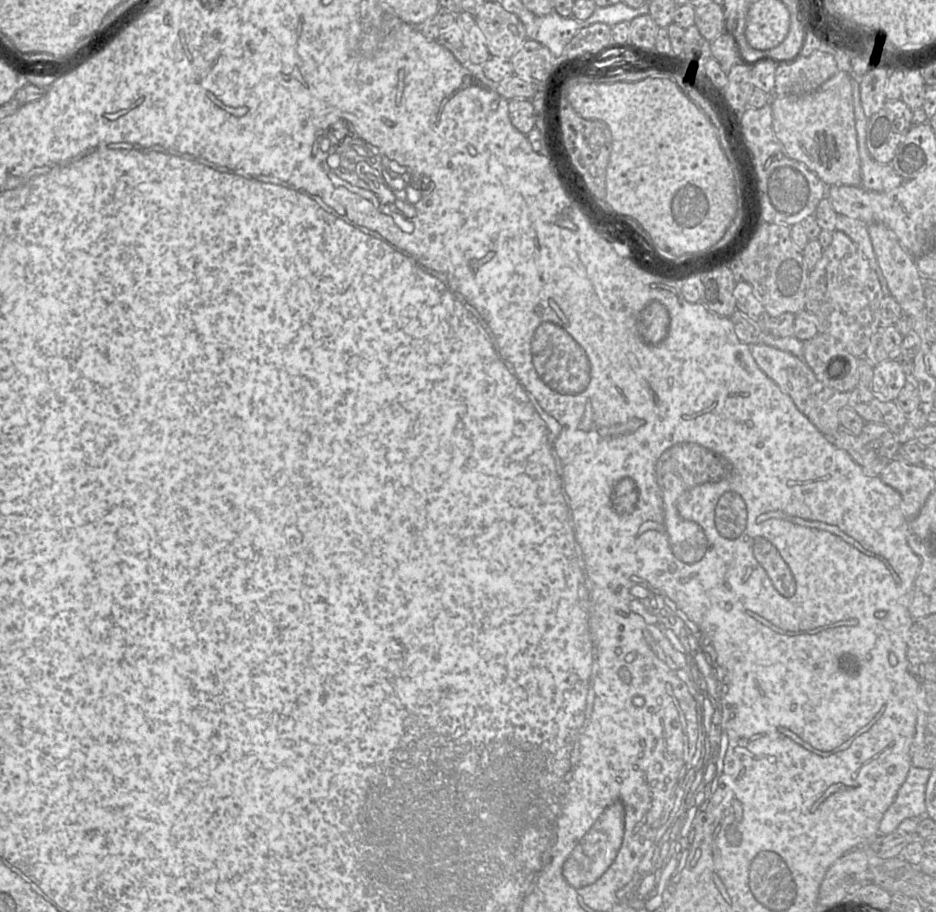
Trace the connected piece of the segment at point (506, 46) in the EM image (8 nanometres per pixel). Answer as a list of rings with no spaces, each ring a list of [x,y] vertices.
[[[484,2],[474,18],[484,33],[492,57],[510,60],[528,40],[526,28],[519,18],[497,3]]]

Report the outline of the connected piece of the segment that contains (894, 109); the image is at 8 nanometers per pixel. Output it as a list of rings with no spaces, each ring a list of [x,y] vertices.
[[[886,100],[883,107],[868,118],[866,147],[870,156],[889,164],[899,144],[912,126],[913,110],[899,100]]]

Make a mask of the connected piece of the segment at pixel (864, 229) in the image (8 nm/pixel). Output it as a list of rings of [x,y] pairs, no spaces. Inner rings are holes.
[[[838,215],[836,230],[844,232],[868,260],[871,268],[877,273],[885,295],[890,295],[885,280],[877,265],[872,243],[868,233],[868,223],[845,215]]]

